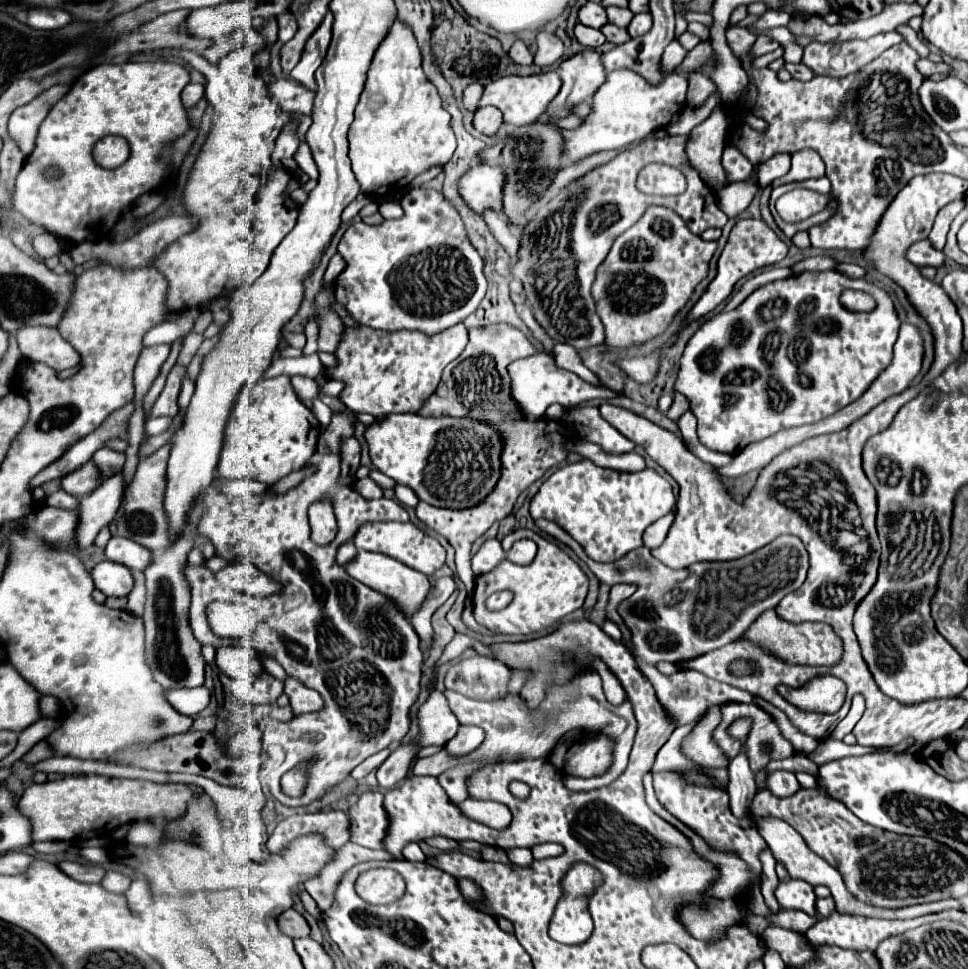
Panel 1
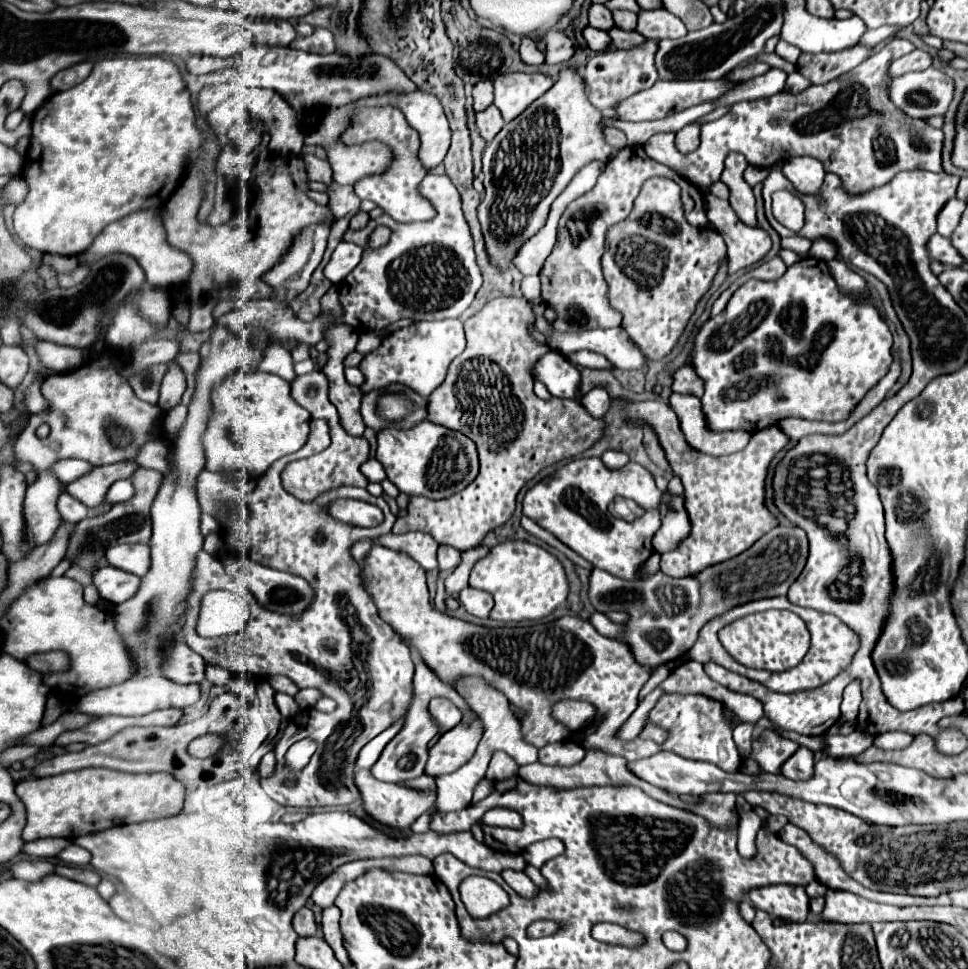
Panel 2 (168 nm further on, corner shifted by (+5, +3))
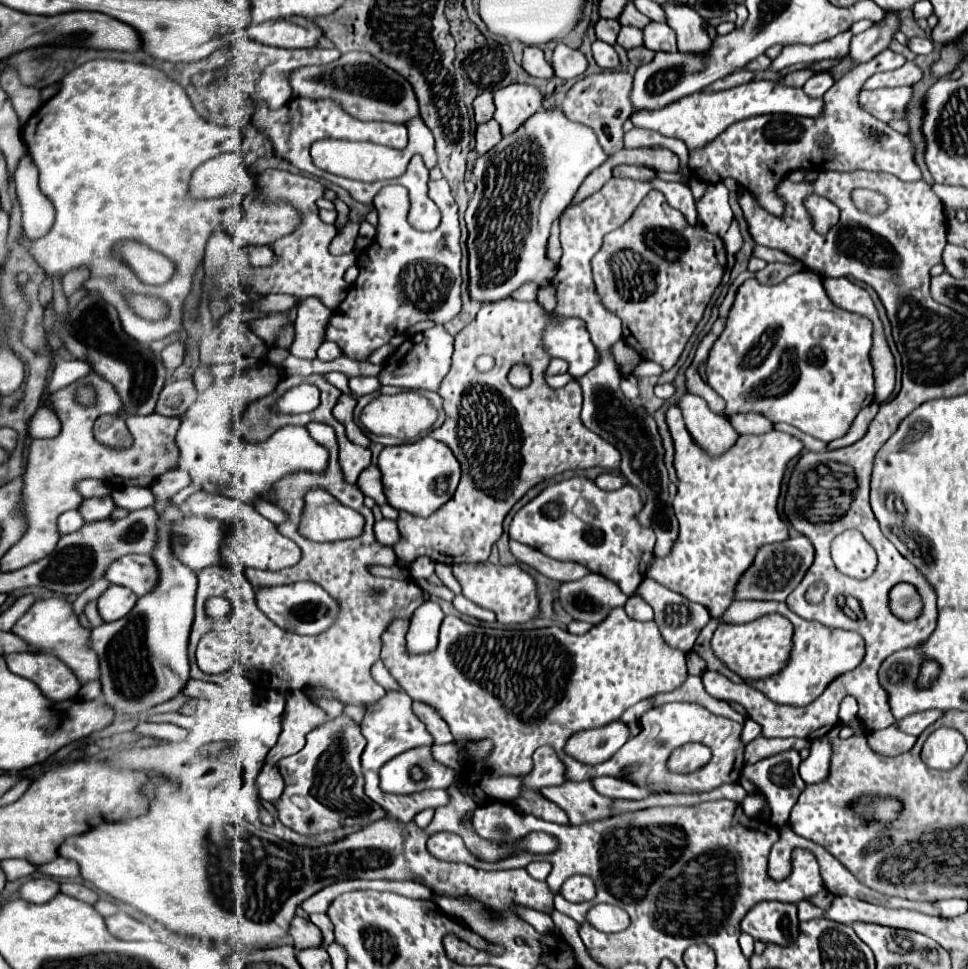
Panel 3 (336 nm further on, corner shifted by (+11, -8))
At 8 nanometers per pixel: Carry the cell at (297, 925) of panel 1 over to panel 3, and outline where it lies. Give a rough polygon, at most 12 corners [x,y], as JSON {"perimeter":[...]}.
{"perimeter":[[295,917],[289,929],[295,949],[321,947],[321,931]]}

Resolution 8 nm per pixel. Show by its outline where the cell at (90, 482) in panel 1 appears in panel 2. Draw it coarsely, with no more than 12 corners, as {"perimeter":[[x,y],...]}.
{"perimeter":[[135,462],[97,466],[67,492],[87,508],[105,502],[109,486],[131,478]]}

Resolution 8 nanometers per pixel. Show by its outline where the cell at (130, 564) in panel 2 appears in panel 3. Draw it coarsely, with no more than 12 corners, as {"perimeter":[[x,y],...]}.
{"perimeter":[[125,555],[105,579],[141,597],[155,587],[149,555]]}

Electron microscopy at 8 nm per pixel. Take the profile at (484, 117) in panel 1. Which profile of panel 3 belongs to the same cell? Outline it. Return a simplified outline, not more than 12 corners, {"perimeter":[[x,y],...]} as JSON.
{"perimeter":[[497,121],[477,125],[475,149],[487,153],[501,141]]}

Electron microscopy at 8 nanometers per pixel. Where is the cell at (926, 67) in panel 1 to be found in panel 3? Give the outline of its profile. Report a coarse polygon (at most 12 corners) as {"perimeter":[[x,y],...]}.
{"perimeter":[[913,61],[875,73],[863,89],[915,85],[923,71]]}

